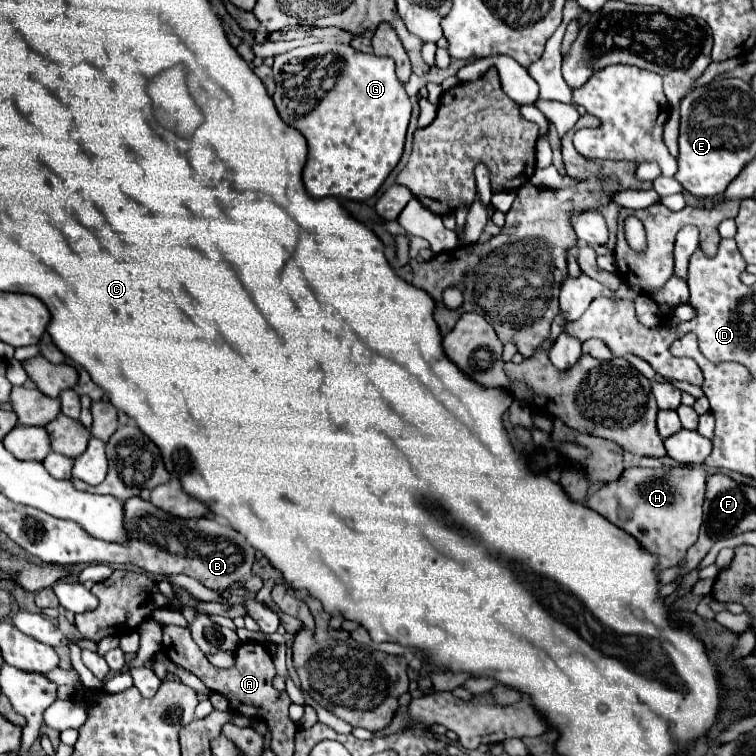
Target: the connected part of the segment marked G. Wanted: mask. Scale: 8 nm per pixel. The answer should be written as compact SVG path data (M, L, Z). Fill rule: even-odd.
M310 43L274 57L272 69L276 79L276 93L272 99L278 113L290 127L304 133L308 141L308 161L304 165L304 185L308 193L312 197L370 199L402 157L406 127L412 113L404 85L394 73L394 61L390 57L360 53L350 45Z

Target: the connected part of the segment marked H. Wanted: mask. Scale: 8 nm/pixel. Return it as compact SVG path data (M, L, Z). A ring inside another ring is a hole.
M660 467L624 469L620 479L600 487L586 503L614 525L634 535L644 549L658 555L658 569L678 565L690 545L698 539L702 525L702 503L706 495L708 473L704 467Z

